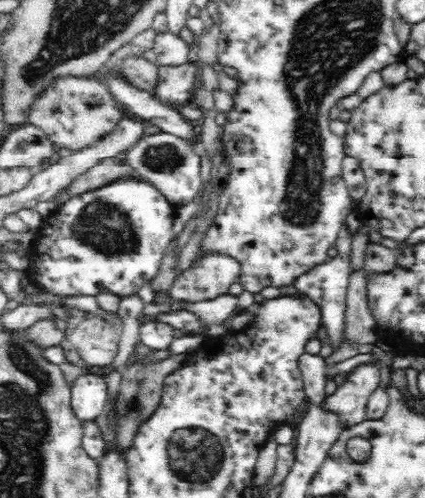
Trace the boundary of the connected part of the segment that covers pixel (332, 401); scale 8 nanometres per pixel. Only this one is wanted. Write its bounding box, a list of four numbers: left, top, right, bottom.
[324,361,382,428]

